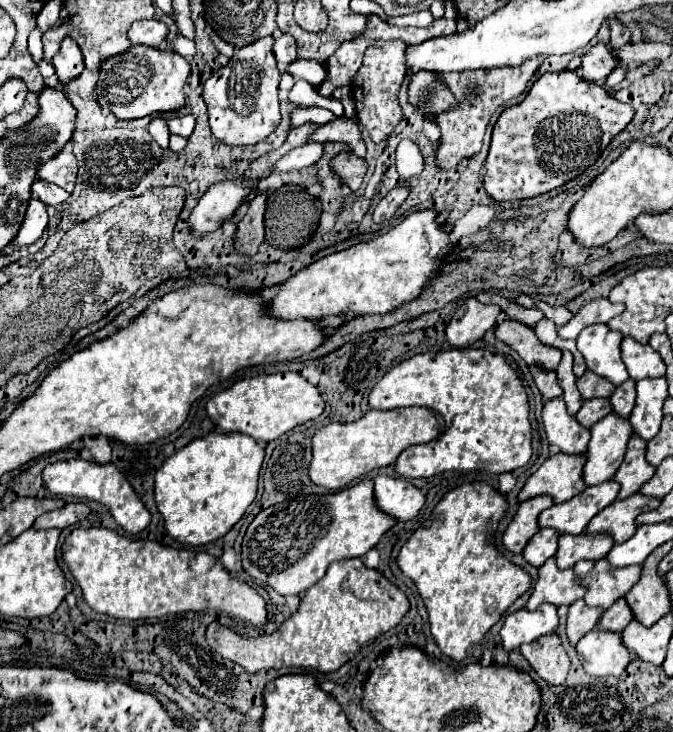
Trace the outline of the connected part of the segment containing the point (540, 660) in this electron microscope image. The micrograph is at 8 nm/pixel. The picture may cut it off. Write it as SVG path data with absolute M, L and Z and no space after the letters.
M556 633L542 635L534 643L522 645L520 651L548 685L558 685L566 679L570 669L570 659Z

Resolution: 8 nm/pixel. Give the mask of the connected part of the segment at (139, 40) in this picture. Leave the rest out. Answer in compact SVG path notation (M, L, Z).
M160 19L134 21L128 31L128 39L132 45L150 45L150 47L160 47L166 35L168 35L168 27Z

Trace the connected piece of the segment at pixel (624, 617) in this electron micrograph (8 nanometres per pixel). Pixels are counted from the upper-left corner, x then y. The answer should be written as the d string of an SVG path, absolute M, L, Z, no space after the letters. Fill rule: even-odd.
M622 597L608 611L604 611L604 615L602 615L600 623L598 623L598 629L620 633L632 619L634 619L634 613L632 613L632 609L628 609L626 599ZM628 611L630 611L630 619L628 619Z

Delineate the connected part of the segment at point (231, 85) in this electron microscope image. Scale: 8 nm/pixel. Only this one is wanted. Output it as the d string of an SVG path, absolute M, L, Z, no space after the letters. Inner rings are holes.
M264 37L238 49L238 55L232 57L226 67L220 67L204 83L204 101L208 105L210 131L226 145L256 145L278 127L280 71L274 63L272 43L274 37Z

